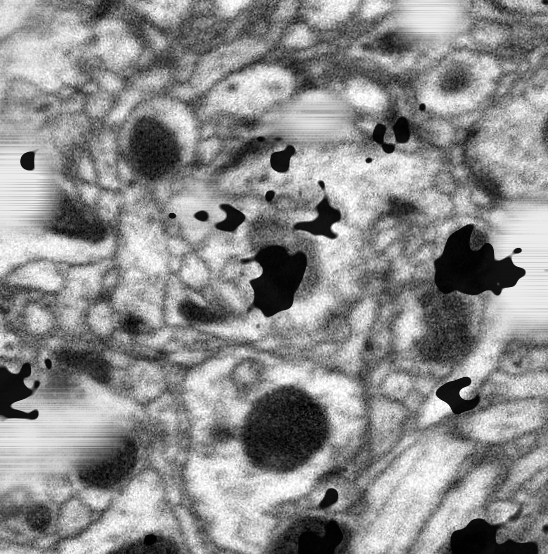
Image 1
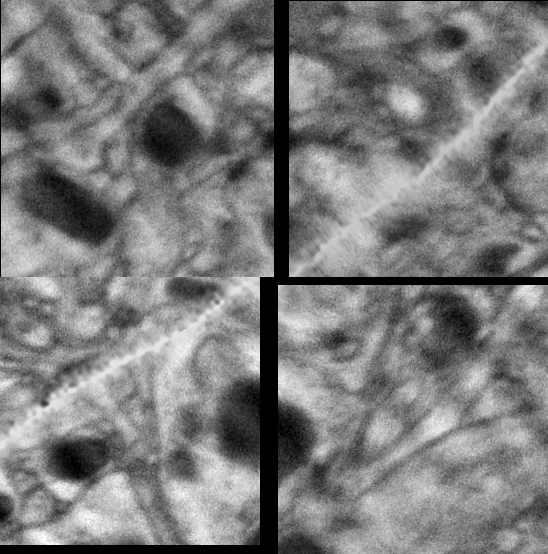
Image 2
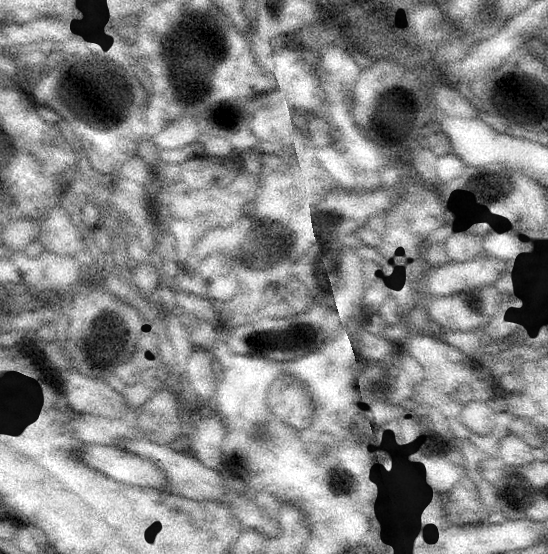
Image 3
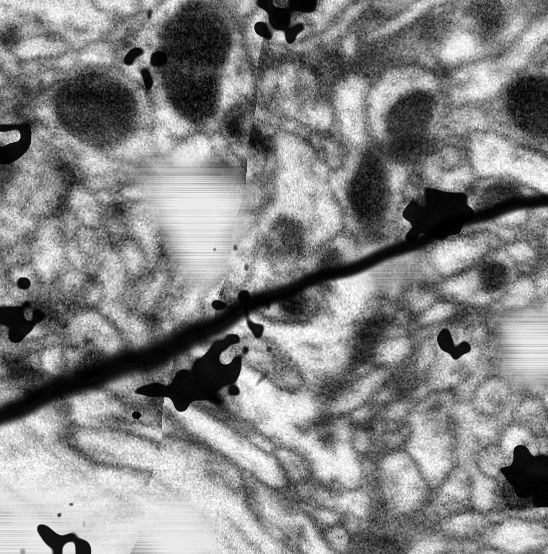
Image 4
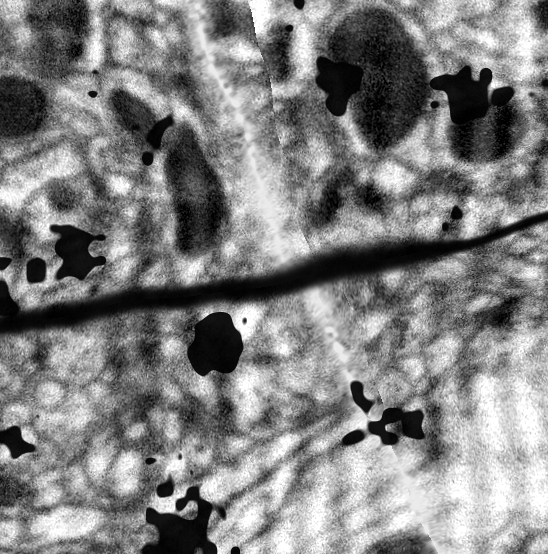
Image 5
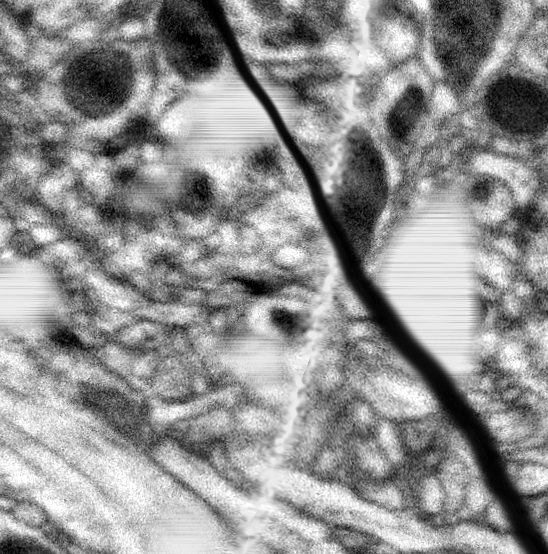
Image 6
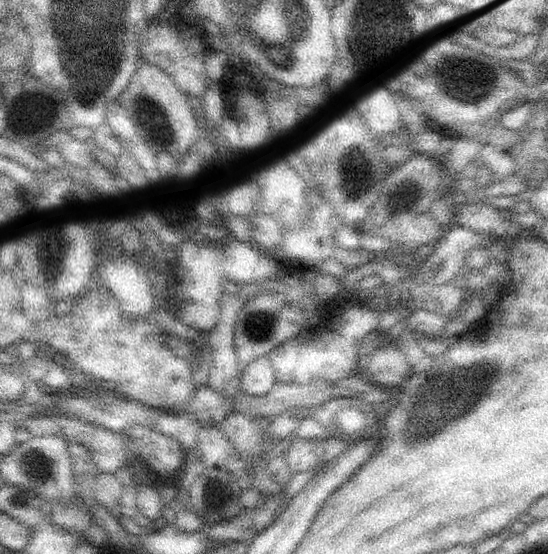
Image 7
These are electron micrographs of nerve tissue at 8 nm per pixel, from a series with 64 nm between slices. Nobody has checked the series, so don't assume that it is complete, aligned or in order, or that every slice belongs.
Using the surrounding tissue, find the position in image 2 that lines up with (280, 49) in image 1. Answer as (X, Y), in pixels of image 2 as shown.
(319, 36)

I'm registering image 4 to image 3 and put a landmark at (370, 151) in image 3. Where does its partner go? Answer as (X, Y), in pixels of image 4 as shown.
(378, 172)

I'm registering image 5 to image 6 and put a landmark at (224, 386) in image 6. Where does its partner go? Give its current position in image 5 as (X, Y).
(323, 356)

